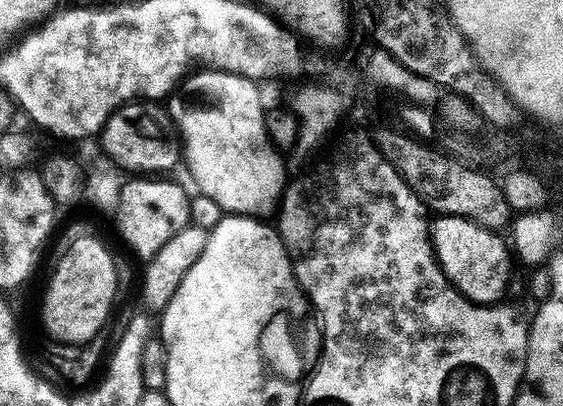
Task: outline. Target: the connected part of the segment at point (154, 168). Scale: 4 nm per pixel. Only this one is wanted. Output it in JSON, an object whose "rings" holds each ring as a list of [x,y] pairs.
{"rings":[[[125,102],[108,117],[102,131],[99,133],[98,140],[104,143],[102,152],[105,157],[111,160],[116,168],[125,168],[128,174],[168,174],[172,167],[182,160],[182,144],[178,139],[178,132],[170,123],[167,111],[151,108],[148,104],[141,102]]]}

